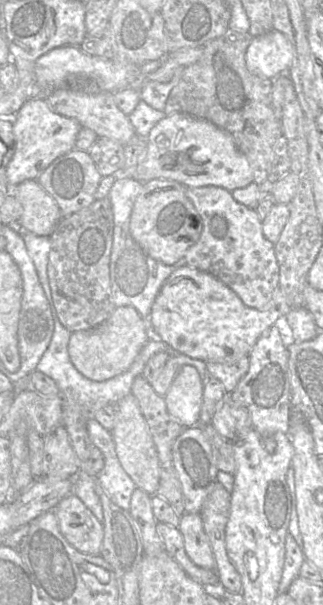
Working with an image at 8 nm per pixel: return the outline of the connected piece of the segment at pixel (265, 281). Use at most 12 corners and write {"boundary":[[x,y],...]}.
{"boundary":[[185,187],[202,221],[186,266],[246,306],[279,287],[255,209],[220,187]]}

